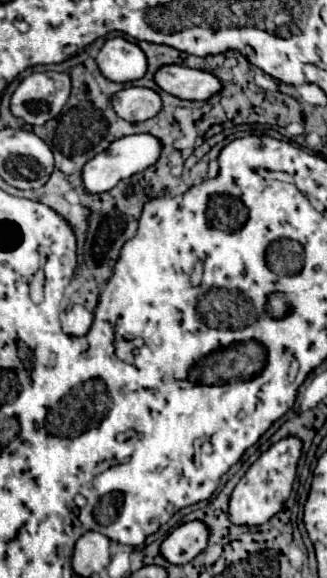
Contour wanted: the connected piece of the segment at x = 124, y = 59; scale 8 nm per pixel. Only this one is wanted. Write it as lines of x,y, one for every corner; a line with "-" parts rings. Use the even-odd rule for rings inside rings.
123,36
111,38
103,44
97,54
97,64
103,76
113,82
133,82
143,78
147,72
145,52

